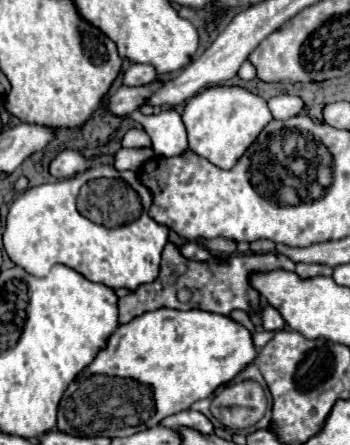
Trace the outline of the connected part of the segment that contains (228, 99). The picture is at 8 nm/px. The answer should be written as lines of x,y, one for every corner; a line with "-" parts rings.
238,86
208,88
190,98
182,112
182,122
188,132
188,148
222,170
230,170
242,158
270,120
272,114
266,100

